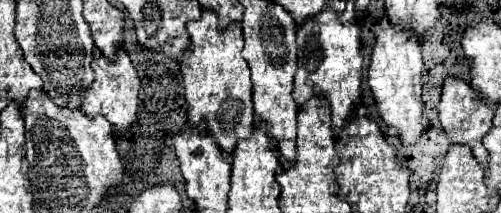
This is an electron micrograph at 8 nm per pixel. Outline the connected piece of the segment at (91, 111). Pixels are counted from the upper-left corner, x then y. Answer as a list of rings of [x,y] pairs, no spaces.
[[[96,50],[94,60],[92,60],[92,68],[94,68],[96,80],[84,94],[82,110],[88,118],[96,118],[98,114],[102,114],[108,122],[112,122],[114,134],[124,134],[132,126],[132,122],[136,120],[140,78],[138,78],[138,74],[124,50],[118,50],[114,62],[110,62],[108,58],[102,58],[102,54],[98,54],[98,50]]]

